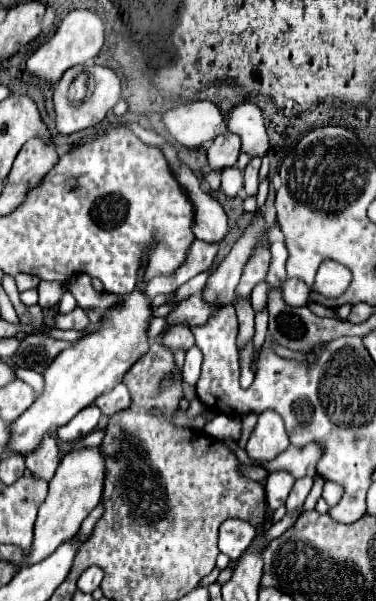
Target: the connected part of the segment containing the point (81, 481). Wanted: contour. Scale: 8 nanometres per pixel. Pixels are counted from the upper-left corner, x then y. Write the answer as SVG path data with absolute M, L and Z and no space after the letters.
M83 448L77 452L69 452L61 460L55 478L49 482L49 494L47 494L45 502L39 506L33 544L31 544L29 552L23 556L23 566L41 562L49 554L53 554L63 542L67 542L69 538L73 538L77 534L81 522L89 516L89 512L101 500L103 476L105 476L103 452L99 452L97 448Z

